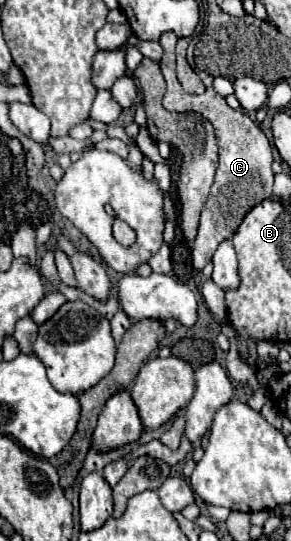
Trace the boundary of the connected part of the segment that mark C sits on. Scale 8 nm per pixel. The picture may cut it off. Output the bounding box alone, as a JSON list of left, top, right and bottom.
[159,34,273,270]

